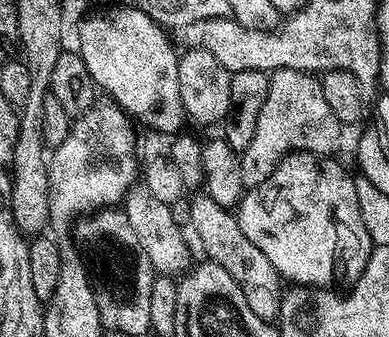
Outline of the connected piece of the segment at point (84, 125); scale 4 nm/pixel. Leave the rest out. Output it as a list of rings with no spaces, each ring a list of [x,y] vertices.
[[[97,103],[89,113],[84,113],[71,122],[71,129],[64,144],[55,148],[48,162],[48,219],[57,234],[69,232],[70,226],[81,215],[98,209],[116,207],[128,196],[129,189],[138,181],[138,161],[136,165],[136,133],[132,130],[133,118],[117,104]]]

